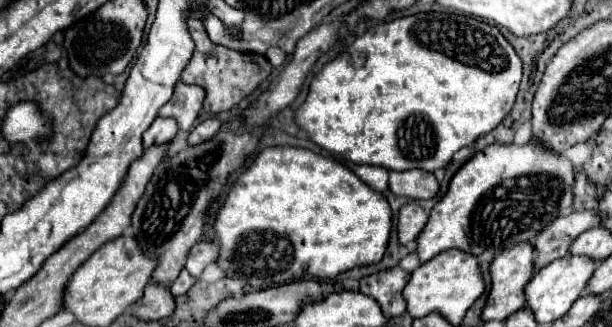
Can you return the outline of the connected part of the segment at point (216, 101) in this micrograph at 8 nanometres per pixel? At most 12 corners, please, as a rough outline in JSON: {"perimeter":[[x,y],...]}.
{"perimeter":[[200,18],[184,84],[204,86],[204,110],[236,106],[270,76],[265,56],[212,44]]}

